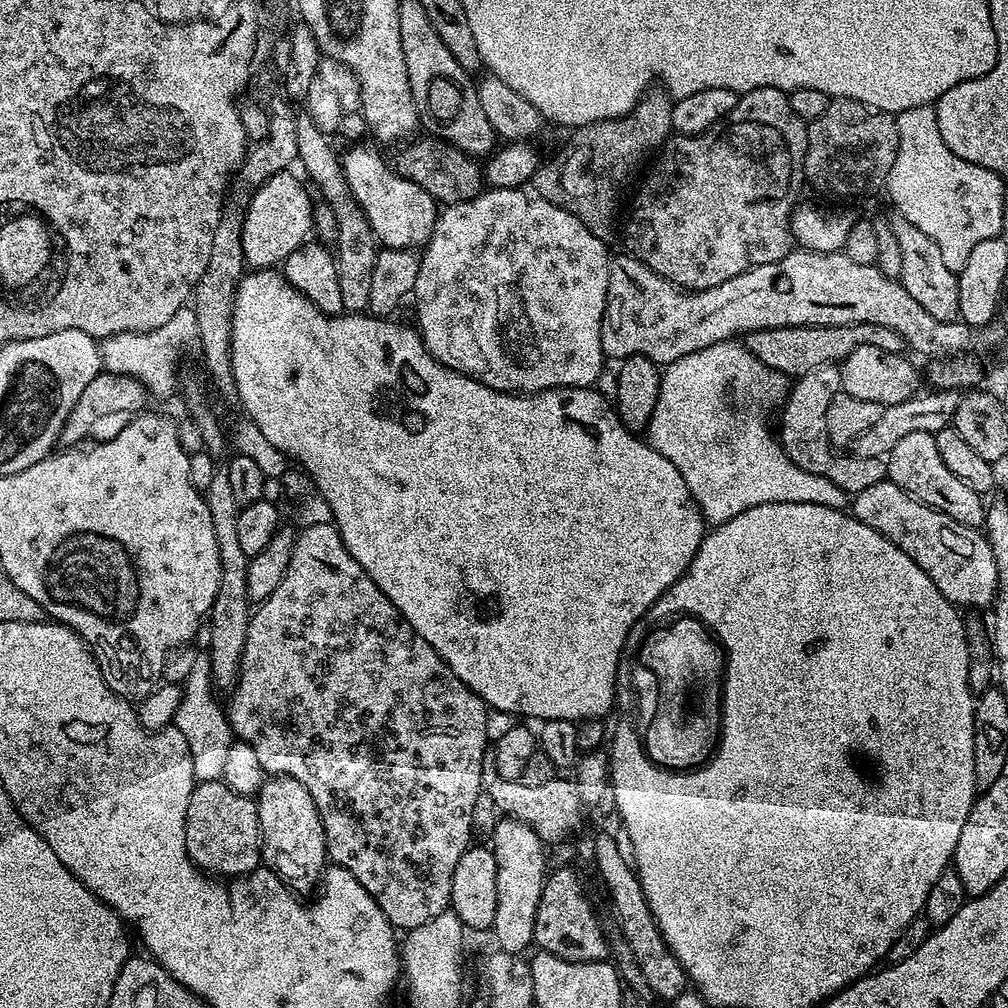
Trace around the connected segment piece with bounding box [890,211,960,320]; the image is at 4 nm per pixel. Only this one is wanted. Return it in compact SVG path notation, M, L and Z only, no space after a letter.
M893 211L890 223L894 230L894 238L898 238L898 246L902 249L902 270L899 274L901 286L922 306L933 318L954 320L959 317L957 273L952 272L942 259L942 253L929 234L923 233L908 222L900 212Z

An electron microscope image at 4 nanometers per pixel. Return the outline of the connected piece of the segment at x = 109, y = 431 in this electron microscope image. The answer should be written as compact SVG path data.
M102 372L96 376L90 385L82 390L78 402L68 415L61 432L61 441L80 442L89 435L94 442L103 442L116 437L132 420L133 416L139 415L146 407L146 400L150 396L147 388L141 382L130 376Z

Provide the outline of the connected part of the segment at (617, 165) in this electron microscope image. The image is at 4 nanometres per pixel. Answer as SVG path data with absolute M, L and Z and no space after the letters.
M657 89L645 92L624 117L600 120L573 129L558 154L543 161L533 174L530 181L533 193L574 214L599 240L611 241L619 221L620 188L635 174L645 154L662 148L672 134L674 102L667 91Z

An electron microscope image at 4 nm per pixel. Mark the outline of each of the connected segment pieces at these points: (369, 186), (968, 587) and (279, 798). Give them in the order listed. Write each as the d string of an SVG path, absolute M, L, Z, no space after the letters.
M352 148L342 156L345 182L364 212L377 241L385 248L419 249L427 245L438 215L438 203L420 185L402 178L376 152Z
M887 478L873 479L862 491L855 493L850 500L850 512L858 522L878 530L878 534L894 542L902 554L918 562L930 582L934 582L940 593L953 604L969 604L972 610L980 610L976 608L984 608L987 604L989 607L995 601L998 566L988 537L980 528L954 522L954 518L914 499Z
M272 774L263 781L254 796L260 823L260 858L263 867L275 872L293 889L319 885L328 860L328 847L324 841L322 818L310 790L292 776Z

